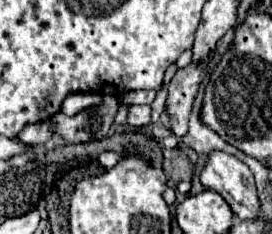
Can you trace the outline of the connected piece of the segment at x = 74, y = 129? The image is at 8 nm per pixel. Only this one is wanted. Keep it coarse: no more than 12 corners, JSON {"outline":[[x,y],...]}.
{"outline":[[113,94],[75,116],[51,120],[69,144],[103,140],[117,108]]}

